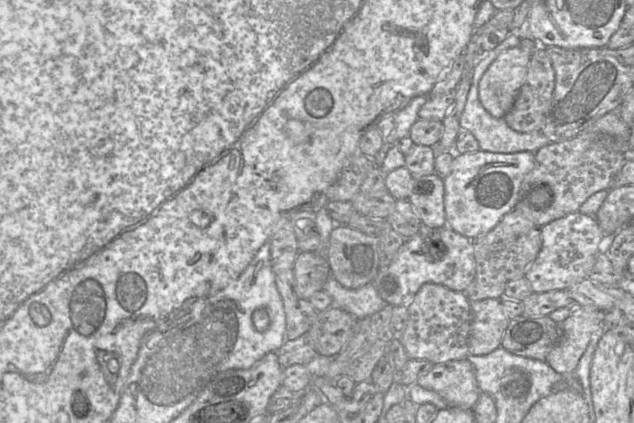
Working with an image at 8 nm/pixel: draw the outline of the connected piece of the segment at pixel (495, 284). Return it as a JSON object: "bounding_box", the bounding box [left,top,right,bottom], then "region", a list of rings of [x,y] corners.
{"bounding_box":[464,208,542,302],"region":[[[514,208],[488,233],[471,240],[476,274],[464,292],[470,302],[488,298],[502,299],[507,283],[525,276],[542,247],[540,229],[520,210]]]}

